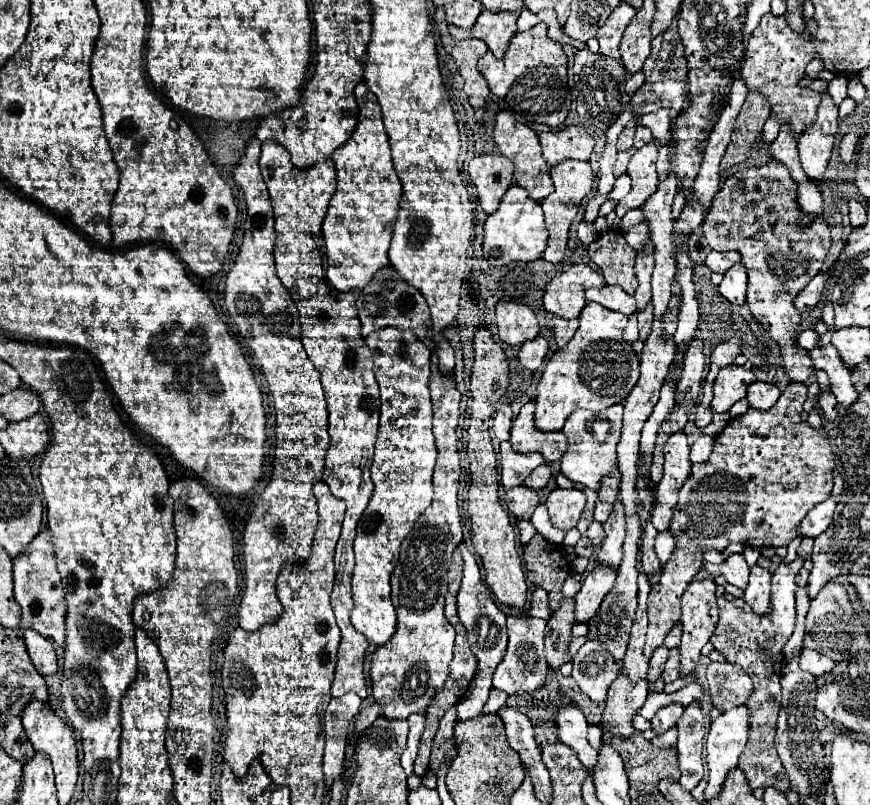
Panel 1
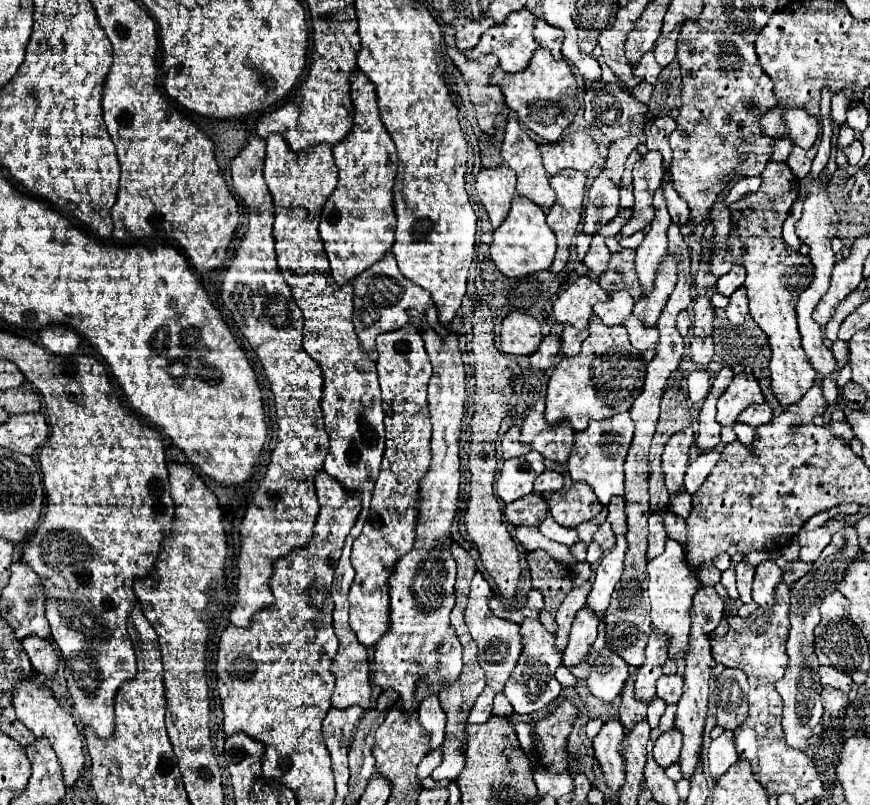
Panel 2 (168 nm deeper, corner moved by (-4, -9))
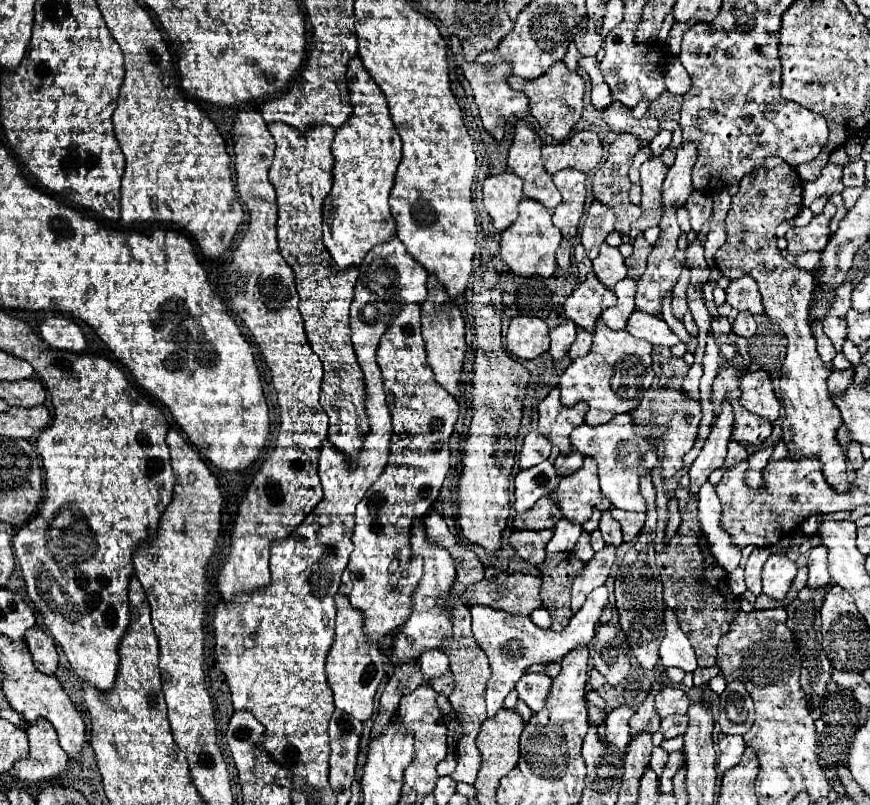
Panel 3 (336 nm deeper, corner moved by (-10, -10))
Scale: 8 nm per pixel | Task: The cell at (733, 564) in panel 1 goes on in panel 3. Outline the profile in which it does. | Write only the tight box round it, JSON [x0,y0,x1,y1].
[746,549,770,597]

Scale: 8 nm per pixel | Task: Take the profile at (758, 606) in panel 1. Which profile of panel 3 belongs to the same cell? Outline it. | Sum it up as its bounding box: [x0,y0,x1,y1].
[762,555,796,601]

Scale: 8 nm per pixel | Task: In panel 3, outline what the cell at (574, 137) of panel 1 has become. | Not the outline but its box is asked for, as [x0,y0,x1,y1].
[542,131,602,175]

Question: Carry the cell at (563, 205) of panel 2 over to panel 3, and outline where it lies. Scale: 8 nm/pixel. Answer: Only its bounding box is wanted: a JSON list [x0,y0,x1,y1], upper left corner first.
[554,169,586,269]

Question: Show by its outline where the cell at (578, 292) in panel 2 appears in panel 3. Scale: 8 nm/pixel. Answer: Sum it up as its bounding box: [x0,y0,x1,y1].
[562,271,618,331]

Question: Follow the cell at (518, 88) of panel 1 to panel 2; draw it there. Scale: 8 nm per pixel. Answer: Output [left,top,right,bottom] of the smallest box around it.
[490,48,578,142]

